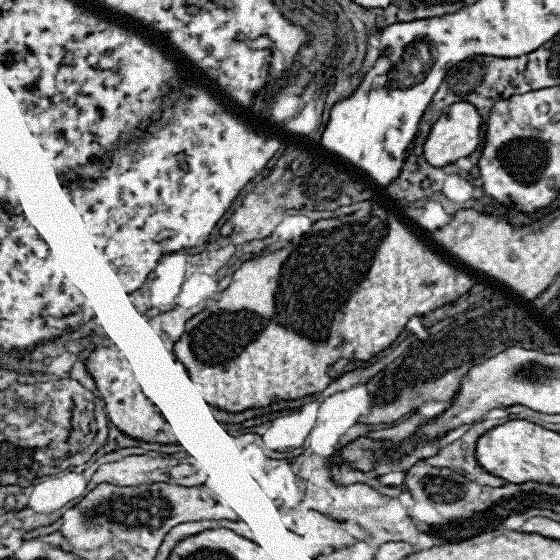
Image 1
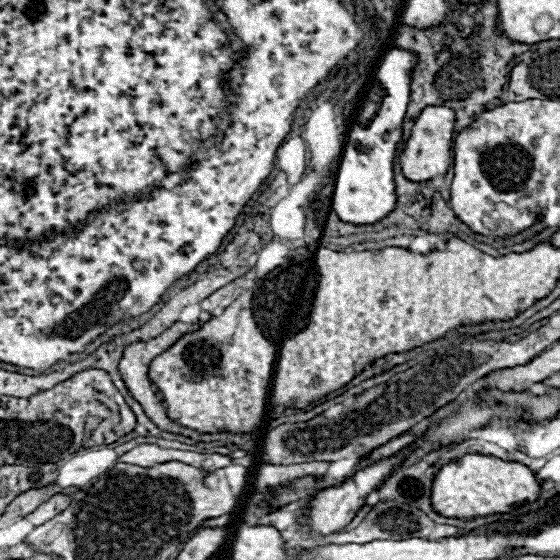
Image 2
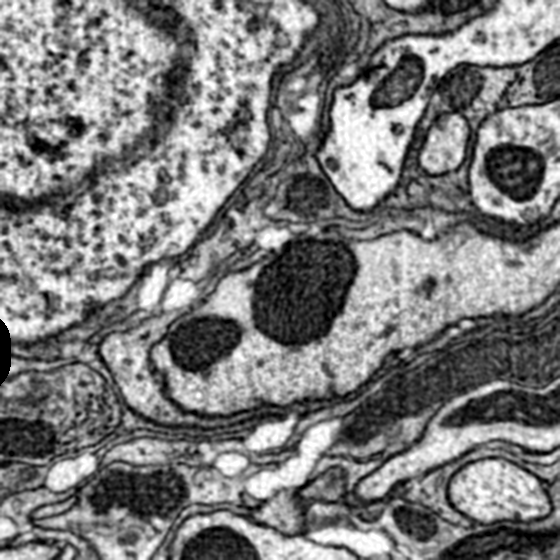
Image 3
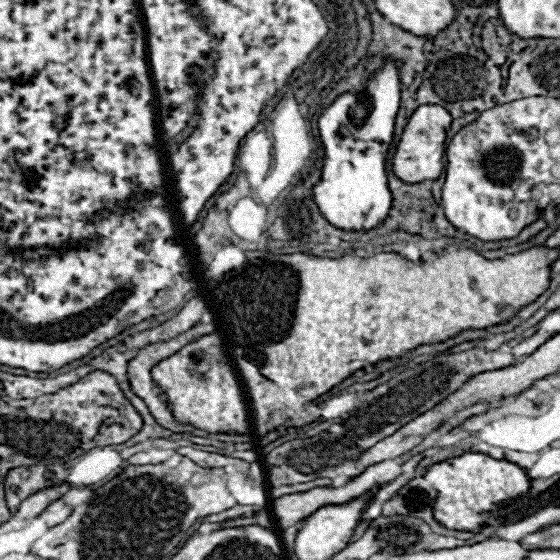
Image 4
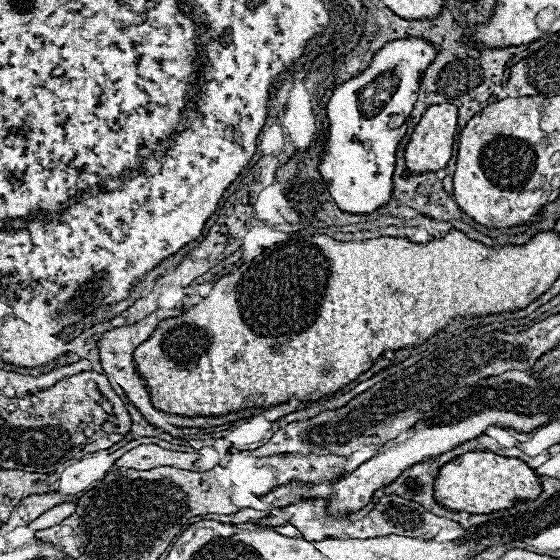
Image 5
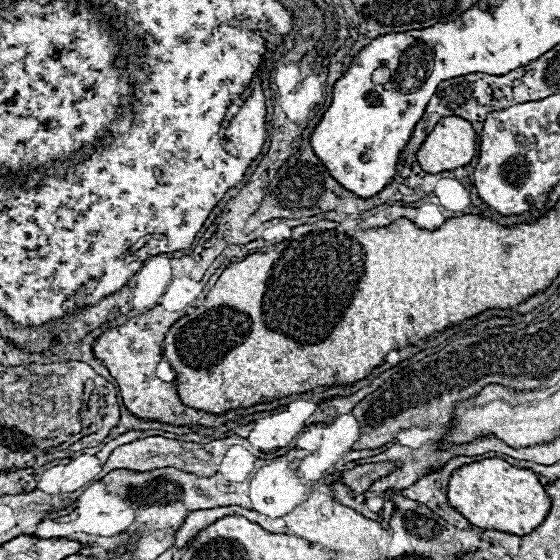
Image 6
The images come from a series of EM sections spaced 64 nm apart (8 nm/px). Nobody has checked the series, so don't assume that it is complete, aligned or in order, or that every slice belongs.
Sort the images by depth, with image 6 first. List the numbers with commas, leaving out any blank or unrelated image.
6, 1, 3, 5, 2, 4

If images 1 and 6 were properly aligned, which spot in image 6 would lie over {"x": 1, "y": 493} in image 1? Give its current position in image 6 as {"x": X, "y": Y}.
{"x": 15, "y": 474}

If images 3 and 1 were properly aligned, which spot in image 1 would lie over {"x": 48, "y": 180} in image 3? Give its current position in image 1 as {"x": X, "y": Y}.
{"x": 70, "y": 171}

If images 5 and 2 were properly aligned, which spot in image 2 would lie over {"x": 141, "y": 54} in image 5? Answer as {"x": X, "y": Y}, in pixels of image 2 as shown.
{"x": 158, "y": 64}

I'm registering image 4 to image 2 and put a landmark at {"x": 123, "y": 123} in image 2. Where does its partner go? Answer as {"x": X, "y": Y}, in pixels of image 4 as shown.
{"x": 126, "y": 112}

